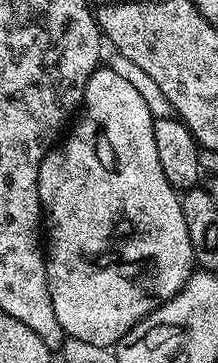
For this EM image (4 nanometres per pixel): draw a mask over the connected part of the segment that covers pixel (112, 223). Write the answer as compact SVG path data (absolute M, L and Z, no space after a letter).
M99 68L88 80L84 88L84 96L80 107L82 119L73 123L72 129L44 156L40 163L38 173L38 195L42 205L44 219L44 257L46 260L46 283L48 292L52 296L52 308L56 312L56 320L60 320L60 328L71 339L83 342L86 346L113 347L135 326L141 318L152 313L162 303L170 298L175 298L182 290L182 286L190 279L196 263L192 244L188 240L188 224L184 224L182 199L179 191L164 180L164 172L160 168L160 160L156 157L156 136L152 136L154 117L148 110L140 93L136 92L127 80L109 68Z

